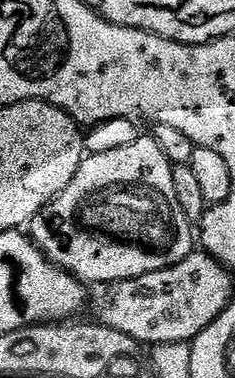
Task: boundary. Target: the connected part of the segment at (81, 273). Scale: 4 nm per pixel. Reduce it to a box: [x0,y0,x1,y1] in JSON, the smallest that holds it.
[29,135,196,286]

